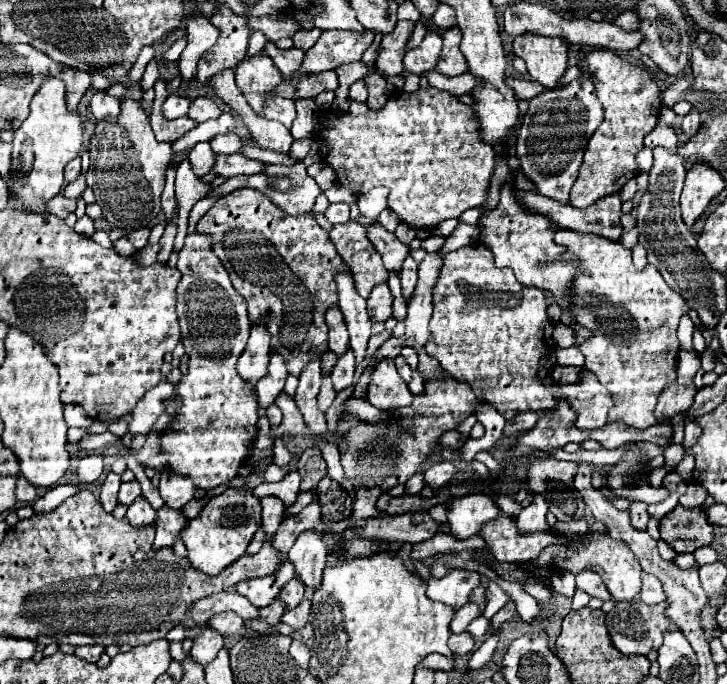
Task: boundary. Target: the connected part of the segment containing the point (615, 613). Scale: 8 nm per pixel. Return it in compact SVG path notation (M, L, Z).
M624 601L624 603L616 603L614 609L606 615L606 625L612 637L614 647L622 653L622 655L648 655L650 651L658 651L662 645L662 637L666 631L672 629L680 629L674 621L670 621L670 617L666 617L664 609L668 607L668 603L658 603L658 605L644 605L642 601Z

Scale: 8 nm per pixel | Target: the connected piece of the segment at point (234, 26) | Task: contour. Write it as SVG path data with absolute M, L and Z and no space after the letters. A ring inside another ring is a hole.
M220 5L218 13L210 21L220 31L220 35L216 45L206 49L198 61L196 81L204 87L208 87L208 81L216 73L222 73L224 69L236 69L236 65L246 57L250 39L246 17L234 15L226 5Z

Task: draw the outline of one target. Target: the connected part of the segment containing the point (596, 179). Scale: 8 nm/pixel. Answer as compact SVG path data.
M604 49L586 53L586 61L598 99L606 111L606 119L590 137L578 179L572 185L570 203L580 209L596 203L600 197L618 193L632 177L640 175L636 153L644 147L644 137L656 127L658 115L662 111L660 91L654 83L652 73L630 65L628 61L622 61L616 53Z

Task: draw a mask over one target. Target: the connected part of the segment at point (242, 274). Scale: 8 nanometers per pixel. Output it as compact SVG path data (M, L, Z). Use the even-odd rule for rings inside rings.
M236 189L234 193L228 193L226 197L218 199L216 205L210 209L210 215L204 215L198 221L198 231L206 231L212 235L214 241L214 253L224 261L224 267L230 273L230 279L234 283L234 289L246 299L248 303L248 319L250 325L264 325L272 337L270 349L278 355L284 357L284 363L288 367L290 375L300 377L304 365L312 361L312 357L320 359L328 351L328 327L326 327L326 309L338 307L338 297L336 297L336 265L340 265L340 257L336 247L330 241L328 231L324 231L312 213L308 215L298 215L290 217L272 201L262 195L256 189ZM228 231L256 231L260 233L258 237L258 247L252 241L236 241L236 257L226 255L226 243L224 235Z

